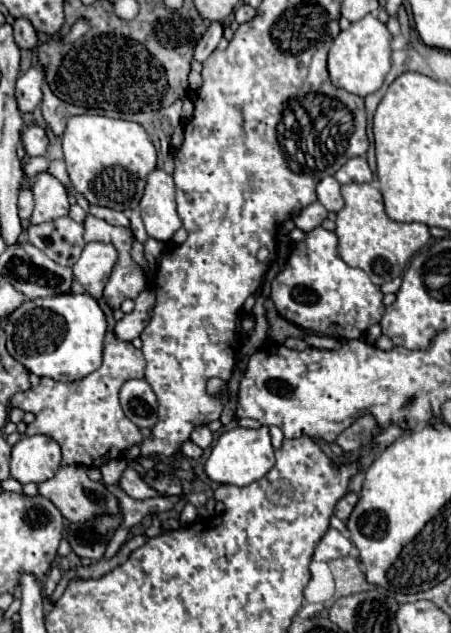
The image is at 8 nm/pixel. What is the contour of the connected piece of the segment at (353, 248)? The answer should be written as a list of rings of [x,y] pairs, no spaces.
[[[345,184],[341,186],[341,196],[345,200],[345,206],[337,212],[335,234],[339,238],[339,254],[343,262],[353,268],[361,268],[377,286],[391,282],[405,270],[411,256],[427,244],[429,228],[419,222],[401,224],[387,218],[383,210],[381,192],[371,184]]]

